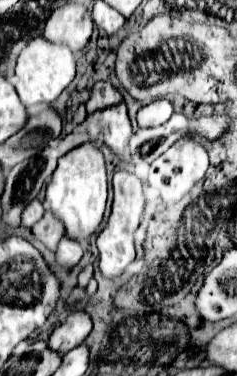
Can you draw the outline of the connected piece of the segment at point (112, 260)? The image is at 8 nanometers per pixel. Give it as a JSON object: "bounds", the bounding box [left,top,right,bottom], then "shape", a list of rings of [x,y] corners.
{"bounds":[97,170,145,278],"shape":[[[117,170],[113,174],[113,208],[107,224],[97,236],[97,248],[99,248],[99,268],[103,276],[115,278],[121,276],[123,270],[135,260],[135,246],[133,246],[133,232],[141,222],[143,206],[145,206],[145,194],[143,194],[143,182],[127,172],[127,170]]]}

